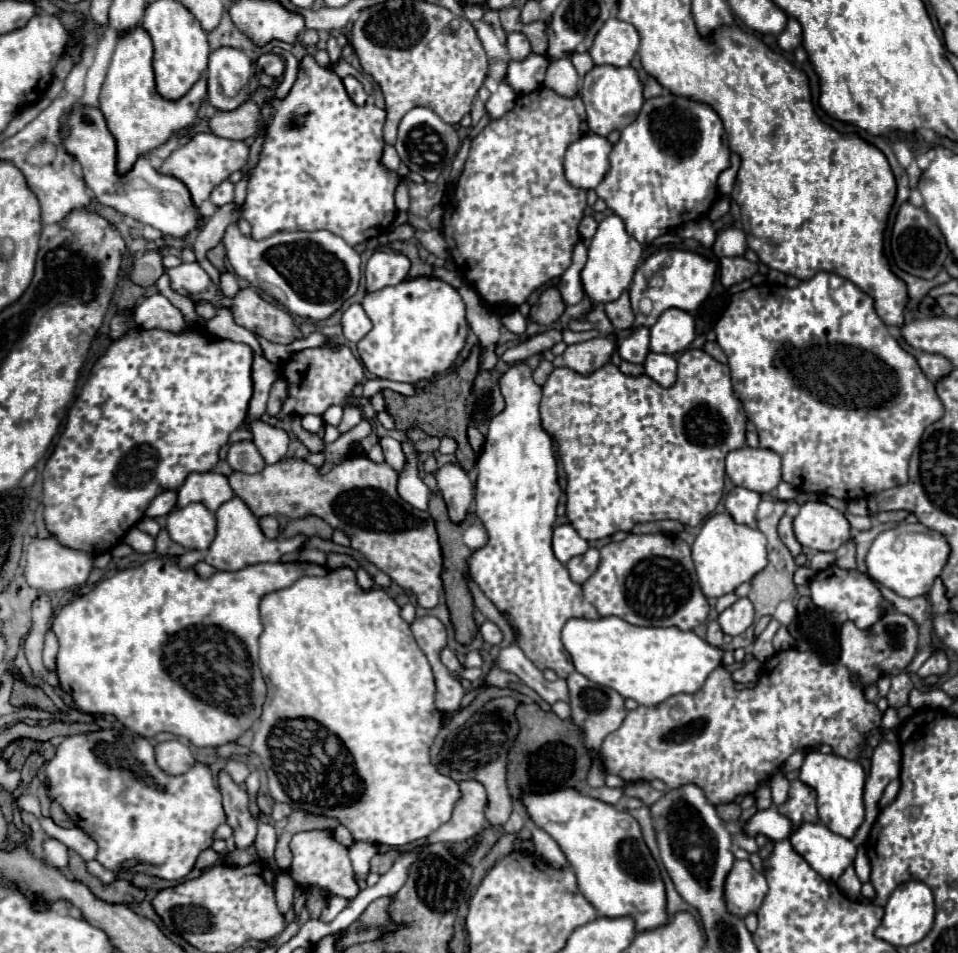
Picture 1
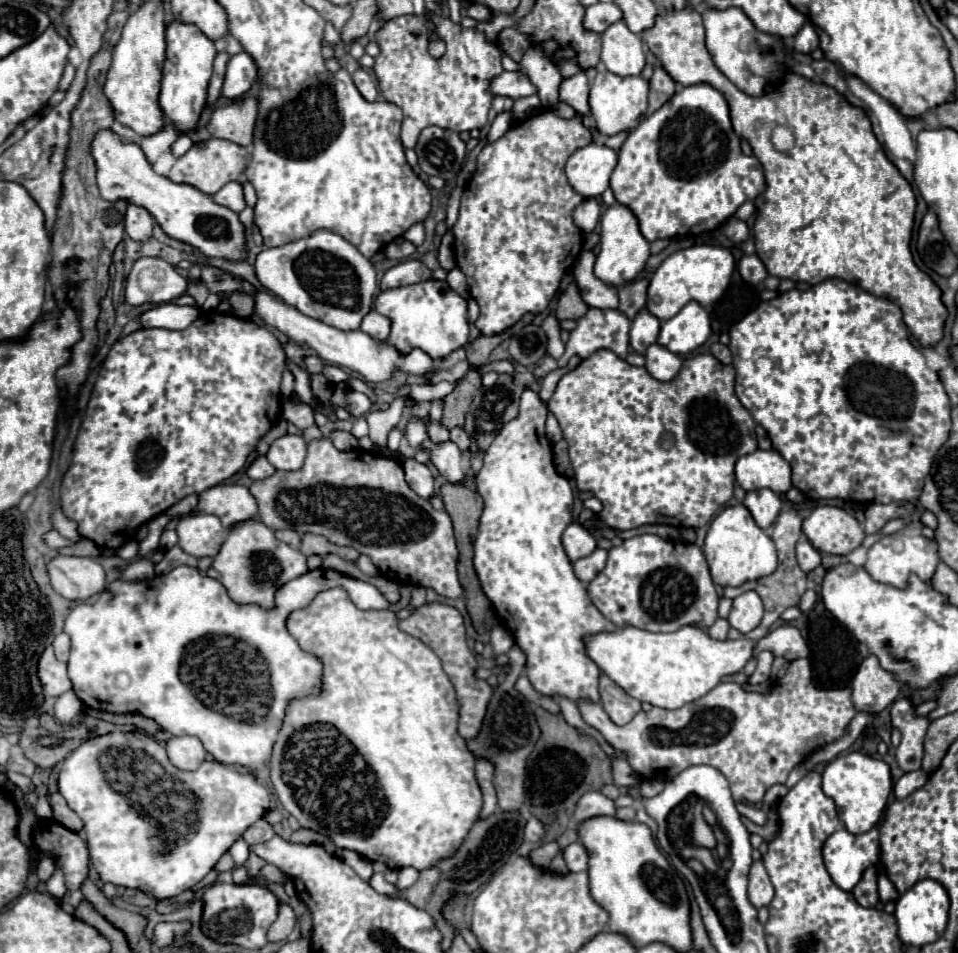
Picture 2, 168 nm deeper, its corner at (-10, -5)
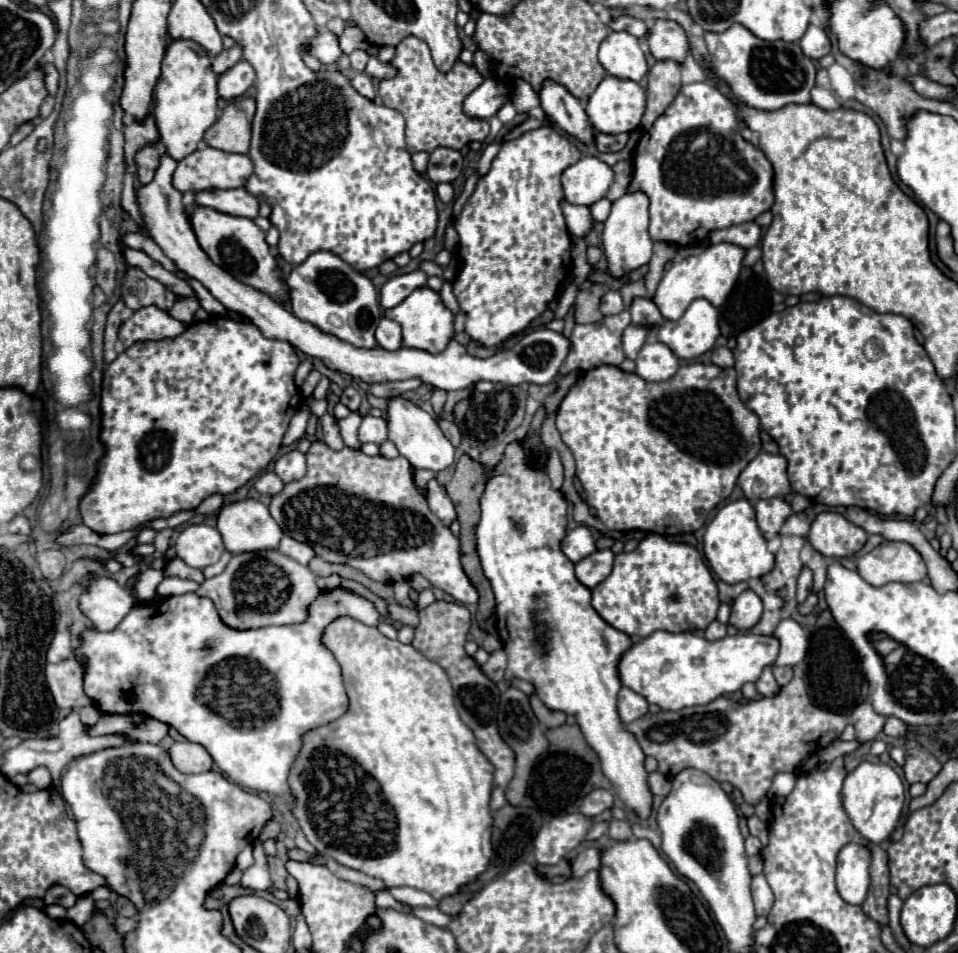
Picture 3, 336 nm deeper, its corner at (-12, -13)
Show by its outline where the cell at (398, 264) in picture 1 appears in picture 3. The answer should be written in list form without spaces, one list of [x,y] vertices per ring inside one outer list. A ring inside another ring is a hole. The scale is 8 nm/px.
[[[415,270],[409,274],[399,274],[399,276],[391,276],[385,286],[381,288],[381,306],[393,308],[399,302],[403,302],[413,290],[427,286],[427,274],[423,270]]]

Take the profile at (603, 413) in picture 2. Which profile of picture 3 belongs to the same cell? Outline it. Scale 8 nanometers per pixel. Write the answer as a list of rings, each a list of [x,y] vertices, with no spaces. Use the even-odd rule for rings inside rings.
[[[685,364],[665,382],[647,382],[615,366],[583,372],[557,410],[557,430],[577,462],[577,478],[597,518],[617,532],[643,530],[661,536],[695,532],[707,514],[733,492],[741,470],[761,452],[759,418],[737,396],[735,368]]]

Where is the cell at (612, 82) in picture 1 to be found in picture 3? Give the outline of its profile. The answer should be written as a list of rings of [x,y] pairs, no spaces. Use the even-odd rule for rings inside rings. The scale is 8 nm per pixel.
[[[607,74],[597,86],[597,90],[589,96],[585,104],[585,112],[597,132],[603,132],[603,134],[633,132],[639,128],[641,116],[645,112],[645,90],[633,80],[621,80]]]

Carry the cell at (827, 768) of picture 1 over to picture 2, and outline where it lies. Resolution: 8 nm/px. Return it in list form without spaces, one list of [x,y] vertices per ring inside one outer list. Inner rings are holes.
[[[845,752],[831,760],[823,770],[823,792],[833,798],[837,816],[851,834],[863,834],[871,830],[883,814],[887,798],[891,794],[891,774],[883,760],[875,760],[861,752]]]

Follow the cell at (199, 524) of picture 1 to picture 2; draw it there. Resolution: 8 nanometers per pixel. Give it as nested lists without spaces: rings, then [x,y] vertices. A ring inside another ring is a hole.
[[[197,514],[197,516],[181,516],[177,524],[179,546],[197,558],[215,556],[225,540],[227,530],[213,514]]]

